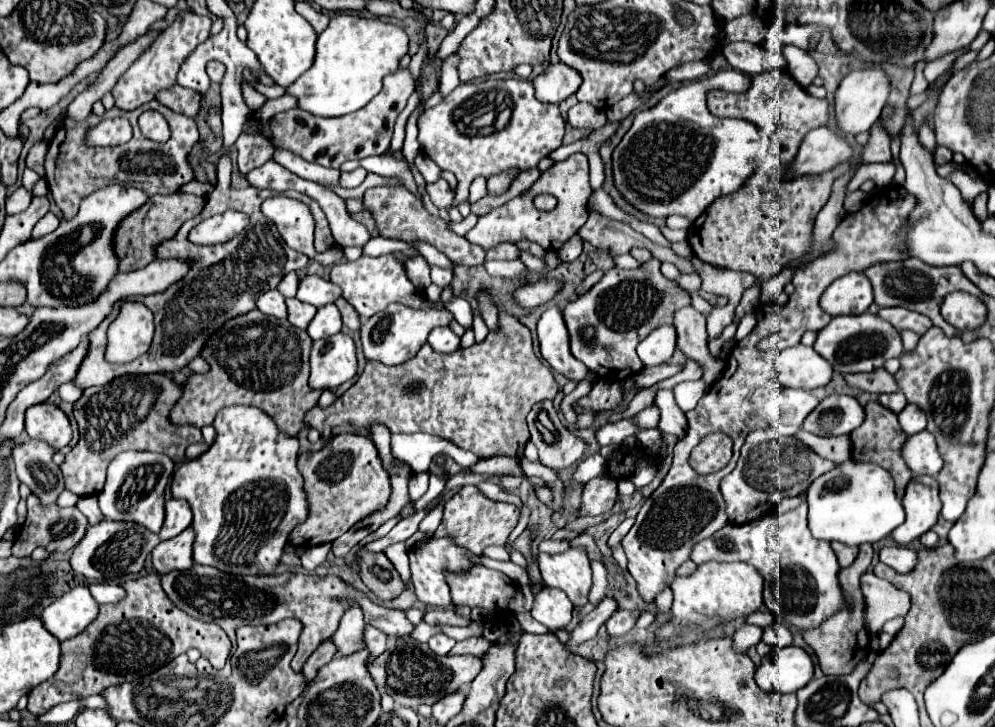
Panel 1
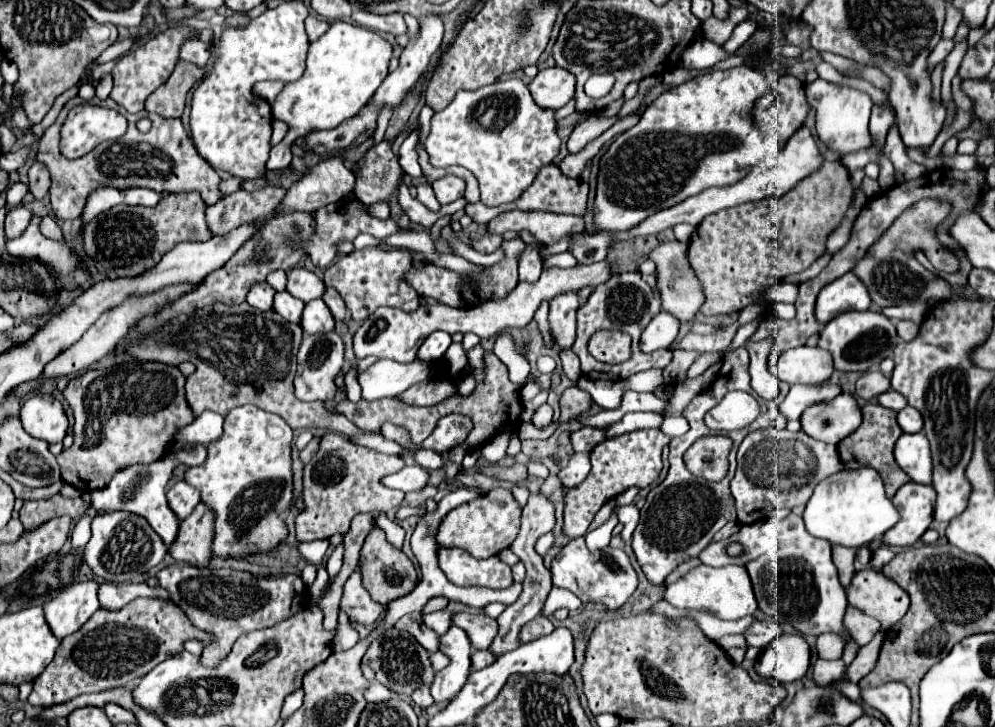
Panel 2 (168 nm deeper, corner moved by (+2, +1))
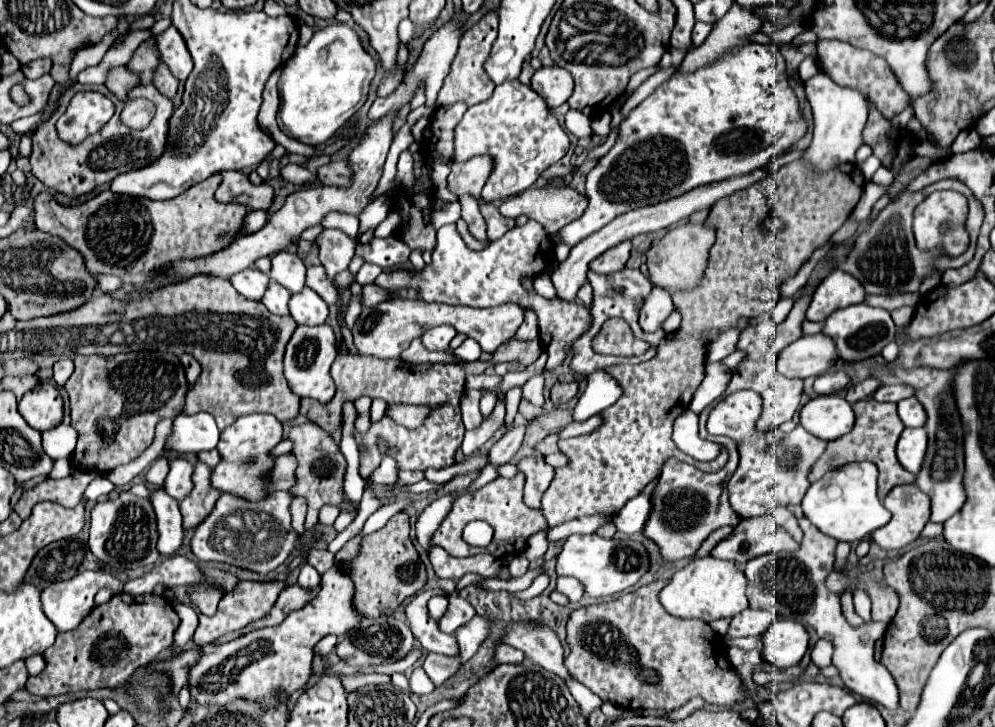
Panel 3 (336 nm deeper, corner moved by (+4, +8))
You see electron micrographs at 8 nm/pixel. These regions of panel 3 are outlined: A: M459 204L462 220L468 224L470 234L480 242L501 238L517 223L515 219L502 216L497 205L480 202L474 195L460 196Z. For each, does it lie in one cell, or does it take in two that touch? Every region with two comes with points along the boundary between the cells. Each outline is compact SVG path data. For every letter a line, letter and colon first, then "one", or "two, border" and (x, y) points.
A: two, border (482, 202), (482, 219), (486, 225), (486, 237), (488, 239)

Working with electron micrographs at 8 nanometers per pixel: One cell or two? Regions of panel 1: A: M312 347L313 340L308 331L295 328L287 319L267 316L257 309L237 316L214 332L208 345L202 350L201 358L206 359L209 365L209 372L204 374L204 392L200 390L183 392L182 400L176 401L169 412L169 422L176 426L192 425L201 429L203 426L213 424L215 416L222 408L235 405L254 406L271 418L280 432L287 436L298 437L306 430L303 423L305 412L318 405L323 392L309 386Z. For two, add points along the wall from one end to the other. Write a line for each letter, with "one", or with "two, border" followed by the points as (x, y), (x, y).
A: one

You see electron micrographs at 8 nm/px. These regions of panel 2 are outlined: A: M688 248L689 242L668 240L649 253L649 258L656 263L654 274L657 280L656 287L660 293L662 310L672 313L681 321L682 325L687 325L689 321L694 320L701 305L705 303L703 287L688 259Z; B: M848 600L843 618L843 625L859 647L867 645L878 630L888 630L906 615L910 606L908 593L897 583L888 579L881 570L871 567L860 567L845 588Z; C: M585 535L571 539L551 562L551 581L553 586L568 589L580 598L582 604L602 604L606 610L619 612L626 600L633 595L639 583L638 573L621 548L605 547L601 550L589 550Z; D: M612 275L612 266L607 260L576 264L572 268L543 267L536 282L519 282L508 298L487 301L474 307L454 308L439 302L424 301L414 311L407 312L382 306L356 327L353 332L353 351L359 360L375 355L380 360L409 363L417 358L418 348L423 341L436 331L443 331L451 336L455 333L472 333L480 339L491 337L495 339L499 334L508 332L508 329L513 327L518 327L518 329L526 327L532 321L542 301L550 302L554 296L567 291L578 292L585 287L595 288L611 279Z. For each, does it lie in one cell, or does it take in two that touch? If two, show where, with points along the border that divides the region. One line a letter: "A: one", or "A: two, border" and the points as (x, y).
A: one
B: two, border (848, 604), (856, 606), (865, 614), (872, 616), (879, 623), (881, 629)
C: one
D: one

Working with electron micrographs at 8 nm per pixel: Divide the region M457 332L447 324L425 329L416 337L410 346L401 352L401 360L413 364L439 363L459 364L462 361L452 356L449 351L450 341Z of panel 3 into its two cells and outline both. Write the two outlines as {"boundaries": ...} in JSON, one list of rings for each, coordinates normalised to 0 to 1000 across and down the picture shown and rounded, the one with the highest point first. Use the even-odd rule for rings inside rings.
{"boundaries":[[[[449,446],[427,453],[422,464],[426,480],[429,483],[448,483],[452,469],[458,462],[459,457],[455,448]]],[[[422,461],[413,470],[412,476],[410,476],[407,483],[403,484],[401,492],[415,501],[441,499],[459,502],[464,498],[461,494],[458,494],[457,490],[454,490],[451,480],[448,480],[448,483],[429,483],[424,475]]]]}

